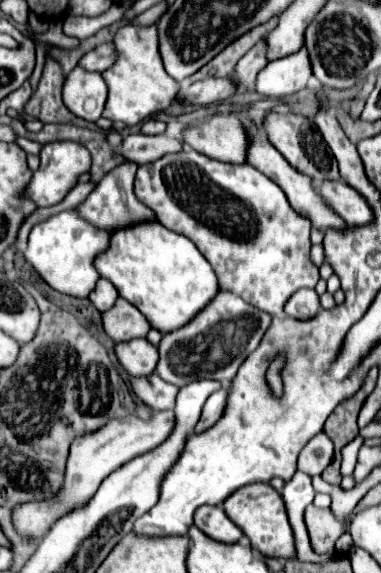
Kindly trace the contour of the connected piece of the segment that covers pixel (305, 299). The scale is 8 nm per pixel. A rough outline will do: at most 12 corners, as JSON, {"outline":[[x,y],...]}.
{"outline":[[300,288],[284,306],[296,320],[320,312],[320,298],[312,288]]}

